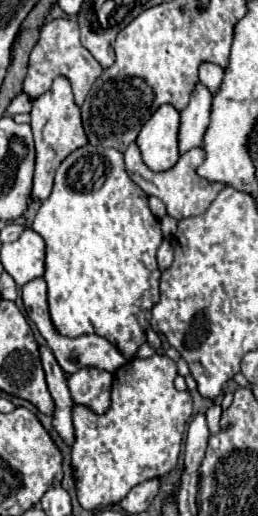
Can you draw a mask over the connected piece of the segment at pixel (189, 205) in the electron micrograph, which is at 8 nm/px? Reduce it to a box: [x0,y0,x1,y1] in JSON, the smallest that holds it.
[124,143,226,219]

